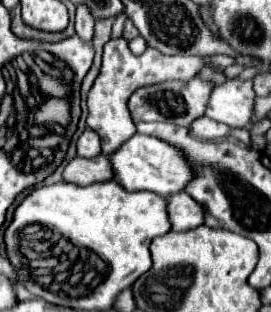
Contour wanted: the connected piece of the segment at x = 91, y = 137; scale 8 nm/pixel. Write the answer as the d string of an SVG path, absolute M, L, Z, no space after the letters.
M86 128L86 130L82 132L82 136L78 138L76 152L78 152L78 156L82 156L82 158L94 158L94 156L98 156L98 154L100 154L100 138L98 138L98 134L96 134L94 130Z

